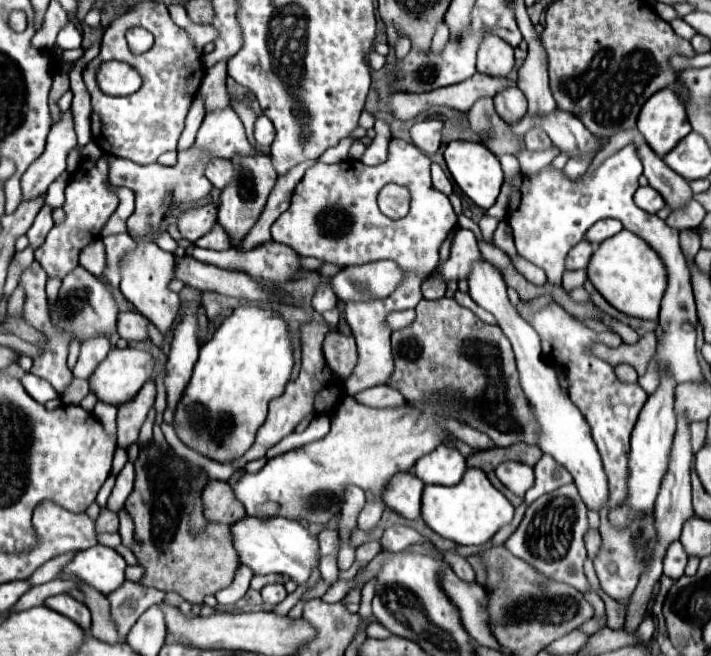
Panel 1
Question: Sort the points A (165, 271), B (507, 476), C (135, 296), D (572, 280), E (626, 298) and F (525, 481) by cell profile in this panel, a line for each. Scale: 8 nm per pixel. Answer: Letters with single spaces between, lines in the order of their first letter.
A C
B F
D
E

